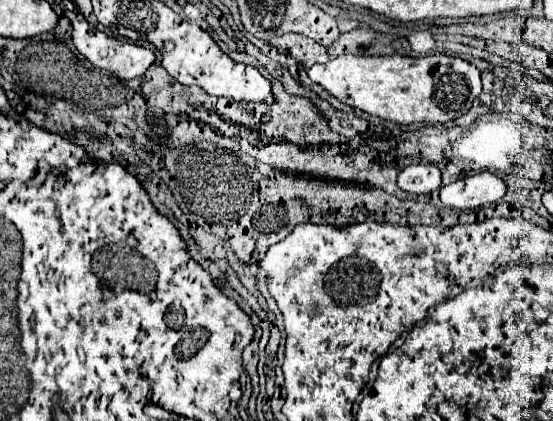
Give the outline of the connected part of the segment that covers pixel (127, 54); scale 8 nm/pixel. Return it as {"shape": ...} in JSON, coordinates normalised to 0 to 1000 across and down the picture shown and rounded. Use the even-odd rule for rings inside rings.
{"shape":[[[188,76],[130,81],[130,95],[156,143],[163,143],[174,162],[195,166],[217,190],[257,181],[282,143],[275,119],[221,100]]]}

